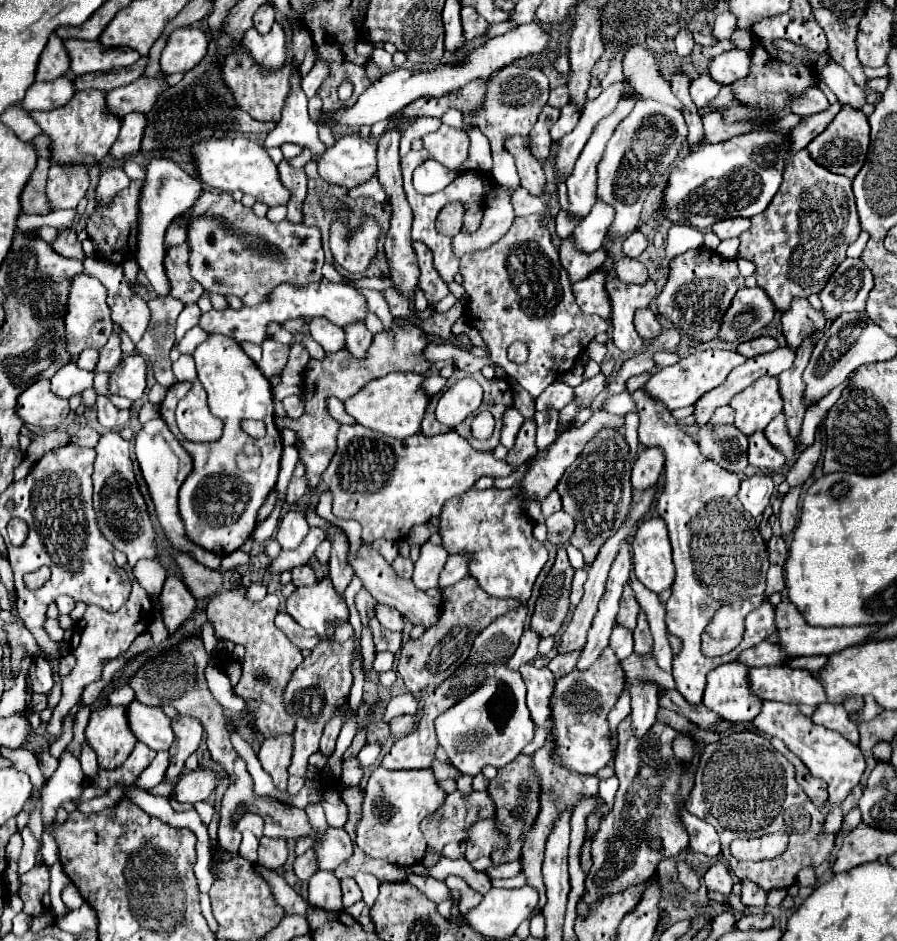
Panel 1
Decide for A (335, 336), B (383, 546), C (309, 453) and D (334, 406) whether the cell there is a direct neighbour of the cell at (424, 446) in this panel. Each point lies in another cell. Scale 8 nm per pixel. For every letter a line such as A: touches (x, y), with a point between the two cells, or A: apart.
A: apart
B: touches (385, 538)
C: touches (333, 454)
D: touches (348, 424)

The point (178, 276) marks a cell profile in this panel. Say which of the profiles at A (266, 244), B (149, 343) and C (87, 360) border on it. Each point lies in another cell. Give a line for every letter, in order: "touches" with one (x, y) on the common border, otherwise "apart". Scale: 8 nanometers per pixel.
A: touches (190, 271)
B: touches (177, 298)
C: apart

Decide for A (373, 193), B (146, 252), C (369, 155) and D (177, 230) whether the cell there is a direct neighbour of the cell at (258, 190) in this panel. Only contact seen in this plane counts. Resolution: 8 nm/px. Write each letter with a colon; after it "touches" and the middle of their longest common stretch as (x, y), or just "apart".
A: apart
B: touches (201, 183)
C: apart
D: apart

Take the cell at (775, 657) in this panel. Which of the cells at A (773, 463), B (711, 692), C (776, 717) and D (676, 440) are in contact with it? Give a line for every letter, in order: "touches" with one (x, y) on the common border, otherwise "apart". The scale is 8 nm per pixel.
A: apart
B: touches (741, 665)
C: apart
D: touches (747, 648)

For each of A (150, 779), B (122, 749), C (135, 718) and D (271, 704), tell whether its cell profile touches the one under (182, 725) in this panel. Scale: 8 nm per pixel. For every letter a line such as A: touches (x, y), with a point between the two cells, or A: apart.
A: touches (167, 764)
B: apart
C: touches (173, 733)
D: apart

